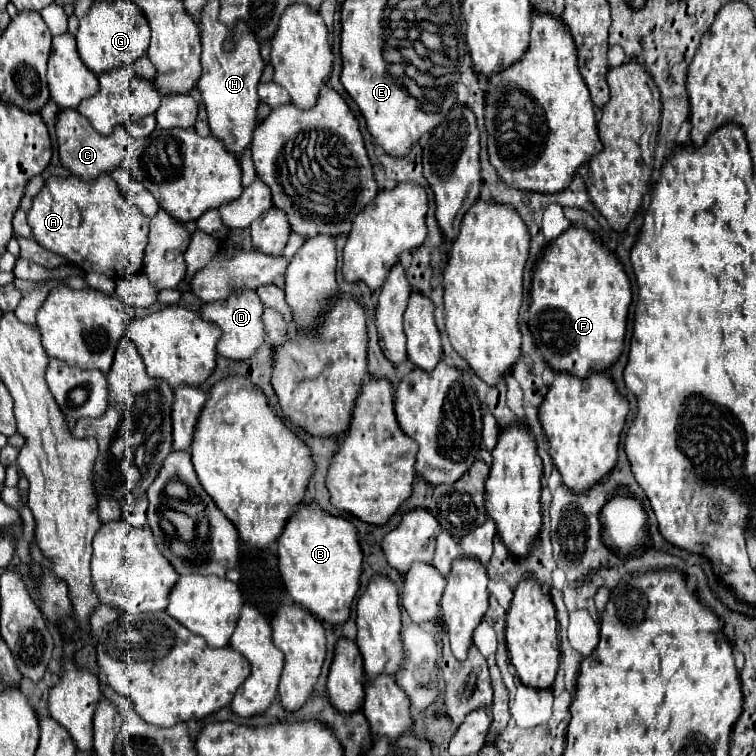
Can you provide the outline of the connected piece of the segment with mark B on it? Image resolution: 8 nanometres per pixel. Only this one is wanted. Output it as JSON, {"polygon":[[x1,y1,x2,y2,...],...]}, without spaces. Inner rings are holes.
{"polygon":[[300,505,298,509,278,539,278,567,286,591,296,605,306,607,322,623,344,625,362,575,362,551,356,529,348,519,328,515,316,505]]}

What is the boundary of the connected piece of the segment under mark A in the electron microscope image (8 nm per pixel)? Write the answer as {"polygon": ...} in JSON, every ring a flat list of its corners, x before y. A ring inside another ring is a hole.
{"polygon":[[74,175,50,177,28,211,28,225,34,241,66,257,86,273,104,273,114,281,128,279,142,271,148,223,150,219,140,215,140,211,120,195,110,175,100,175,92,183]]}

